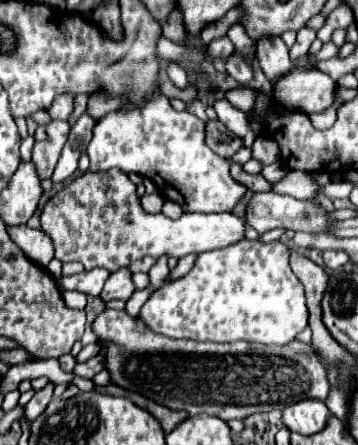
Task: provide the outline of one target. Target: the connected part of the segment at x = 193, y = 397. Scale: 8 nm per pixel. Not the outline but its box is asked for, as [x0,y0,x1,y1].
[92,310,330,420]

